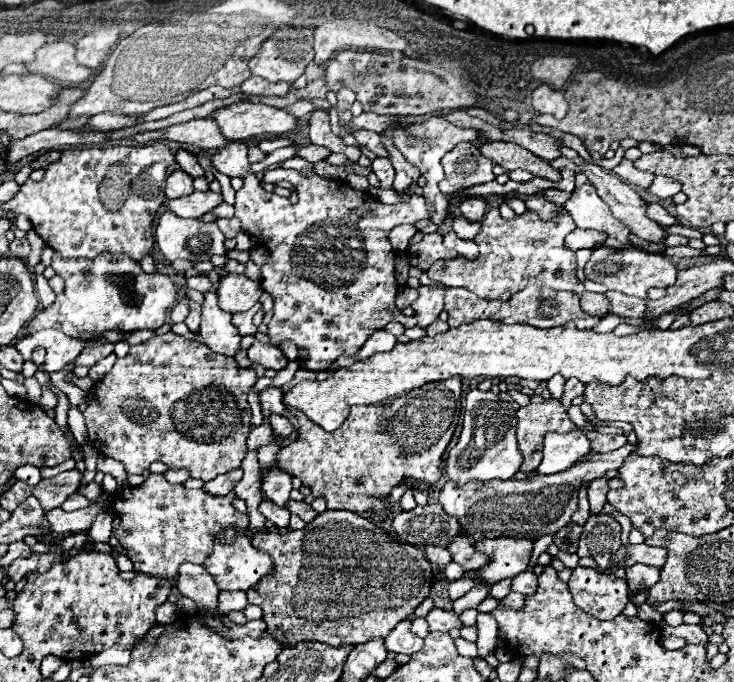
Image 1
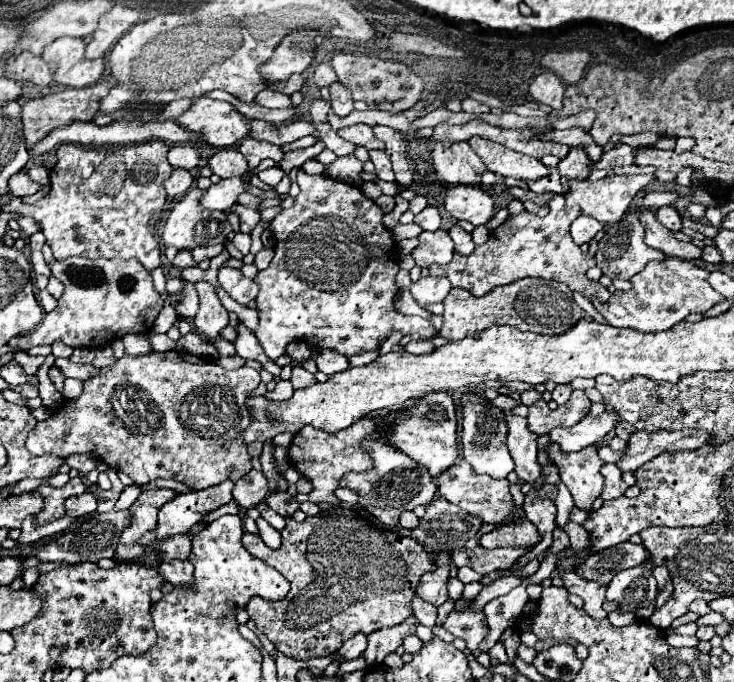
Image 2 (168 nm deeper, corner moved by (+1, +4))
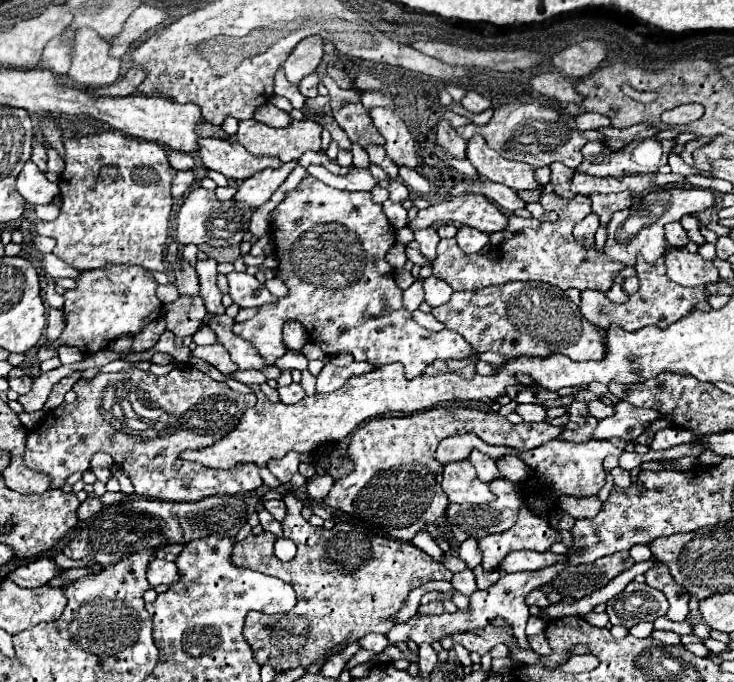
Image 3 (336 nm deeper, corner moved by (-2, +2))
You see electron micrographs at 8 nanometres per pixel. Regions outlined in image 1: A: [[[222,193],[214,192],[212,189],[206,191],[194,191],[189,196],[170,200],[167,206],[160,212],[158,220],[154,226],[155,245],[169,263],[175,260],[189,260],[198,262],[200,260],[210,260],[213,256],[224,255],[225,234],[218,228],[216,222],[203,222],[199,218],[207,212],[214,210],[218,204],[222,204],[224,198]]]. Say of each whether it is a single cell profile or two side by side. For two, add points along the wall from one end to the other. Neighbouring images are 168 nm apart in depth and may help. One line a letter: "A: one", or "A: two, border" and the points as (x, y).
A: two, border (165, 208), (170, 209), (181, 217), (198, 219)

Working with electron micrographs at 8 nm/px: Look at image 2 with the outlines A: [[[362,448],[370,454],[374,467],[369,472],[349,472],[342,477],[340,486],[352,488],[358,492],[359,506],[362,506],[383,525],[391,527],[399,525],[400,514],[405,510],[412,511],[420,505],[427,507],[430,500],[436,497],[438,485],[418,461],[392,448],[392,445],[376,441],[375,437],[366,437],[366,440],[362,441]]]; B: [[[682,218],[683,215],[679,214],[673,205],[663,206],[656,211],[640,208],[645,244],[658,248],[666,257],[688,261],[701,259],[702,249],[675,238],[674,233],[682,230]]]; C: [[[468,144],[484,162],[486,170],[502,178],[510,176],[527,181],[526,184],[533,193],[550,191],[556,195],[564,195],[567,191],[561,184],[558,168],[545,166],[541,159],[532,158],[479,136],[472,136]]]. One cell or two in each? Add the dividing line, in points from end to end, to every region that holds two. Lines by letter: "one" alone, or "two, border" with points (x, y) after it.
A: one
B: two, border (655, 211), (654, 215), (673, 233)
C: two, border (549, 167), (548, 172), (543, 177), (527, 181)

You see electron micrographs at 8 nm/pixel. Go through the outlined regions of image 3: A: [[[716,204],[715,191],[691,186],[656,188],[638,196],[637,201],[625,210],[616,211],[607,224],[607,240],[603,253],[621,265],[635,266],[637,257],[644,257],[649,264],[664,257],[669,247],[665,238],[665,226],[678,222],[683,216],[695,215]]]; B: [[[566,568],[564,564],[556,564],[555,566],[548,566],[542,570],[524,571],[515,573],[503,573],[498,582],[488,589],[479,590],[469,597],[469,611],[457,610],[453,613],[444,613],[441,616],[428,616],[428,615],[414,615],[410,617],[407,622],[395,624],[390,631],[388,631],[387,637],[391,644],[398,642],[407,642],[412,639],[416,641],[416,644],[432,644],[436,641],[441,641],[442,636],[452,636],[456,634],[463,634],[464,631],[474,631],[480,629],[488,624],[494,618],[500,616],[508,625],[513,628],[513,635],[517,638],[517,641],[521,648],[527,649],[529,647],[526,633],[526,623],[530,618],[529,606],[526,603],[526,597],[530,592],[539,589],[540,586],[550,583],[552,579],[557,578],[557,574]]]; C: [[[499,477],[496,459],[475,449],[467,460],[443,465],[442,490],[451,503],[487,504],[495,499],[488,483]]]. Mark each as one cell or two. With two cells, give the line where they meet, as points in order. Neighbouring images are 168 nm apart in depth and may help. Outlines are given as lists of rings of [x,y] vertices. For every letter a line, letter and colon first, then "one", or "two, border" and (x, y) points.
A: one
B: one
C: two, border (467, 458), (474, 468), (477, 477), (487, 483)

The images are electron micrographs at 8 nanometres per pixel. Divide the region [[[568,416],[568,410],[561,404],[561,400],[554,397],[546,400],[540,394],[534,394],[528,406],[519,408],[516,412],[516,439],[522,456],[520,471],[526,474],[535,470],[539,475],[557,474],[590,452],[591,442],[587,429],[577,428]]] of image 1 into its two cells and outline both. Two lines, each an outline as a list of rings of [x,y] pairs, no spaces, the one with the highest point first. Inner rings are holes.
[[[534,394],[528,406],[519,408],[516,439],[522,456],[520,471],[530,474],[537,470],[543,458],[544,435],[570,432],[577,427],[568,416],[561,400],[546,400],[540,394]]]
[[[574,428],[570,432],[550,432],[544,435],[543,458],[538,465],[539,475],[562,472],[591,450],[587,429]]]

